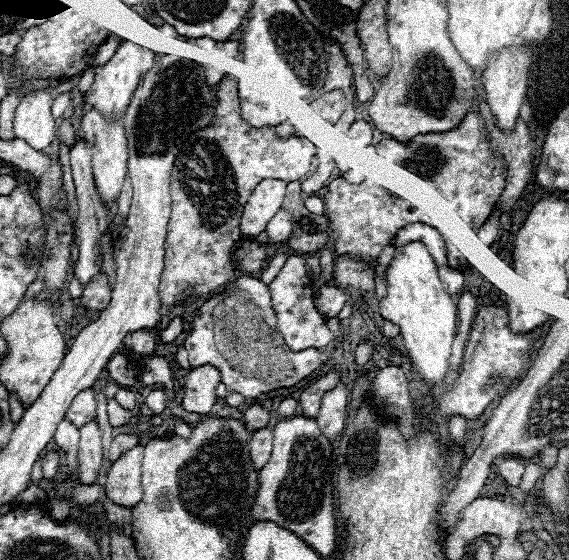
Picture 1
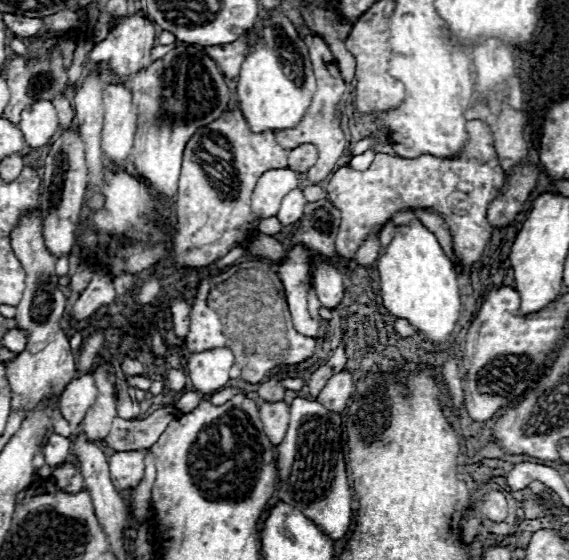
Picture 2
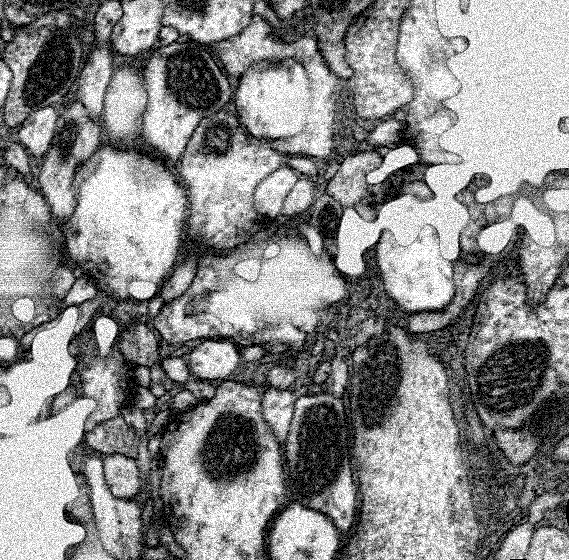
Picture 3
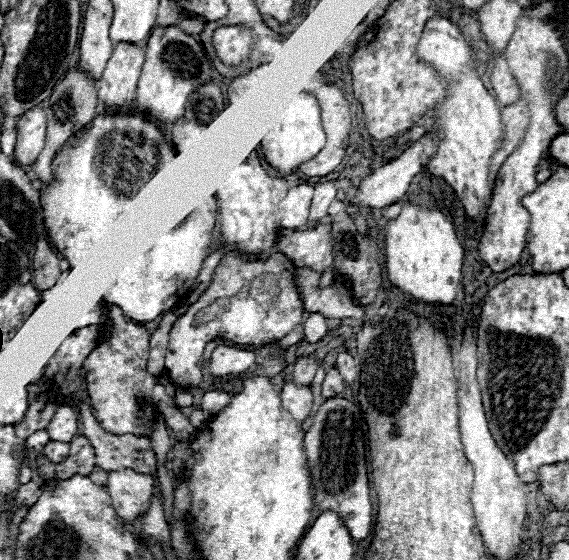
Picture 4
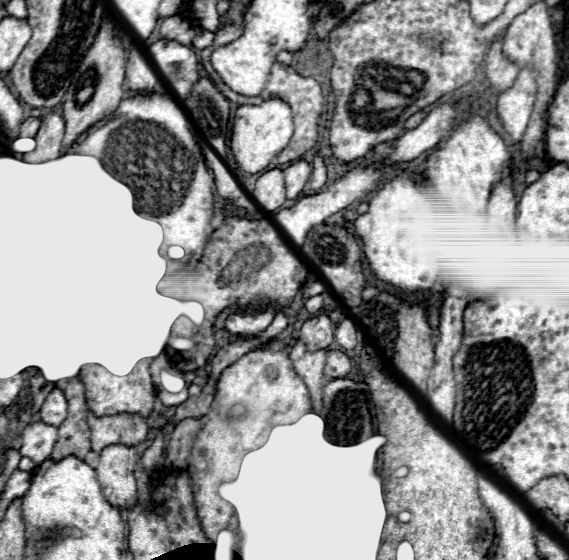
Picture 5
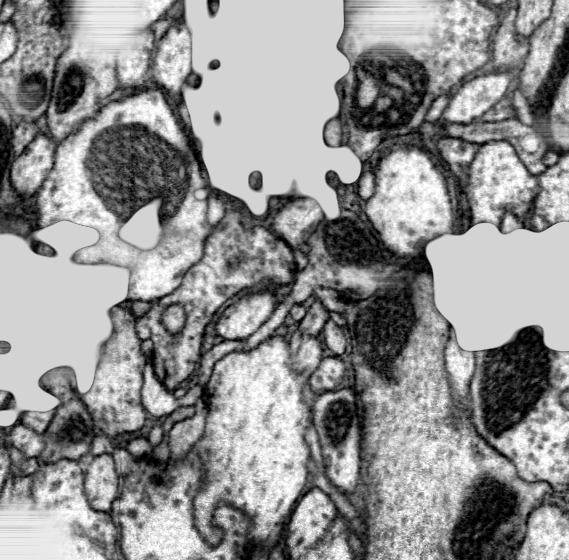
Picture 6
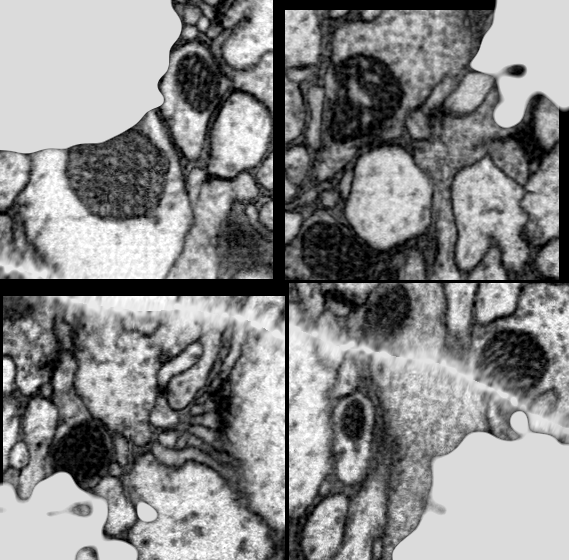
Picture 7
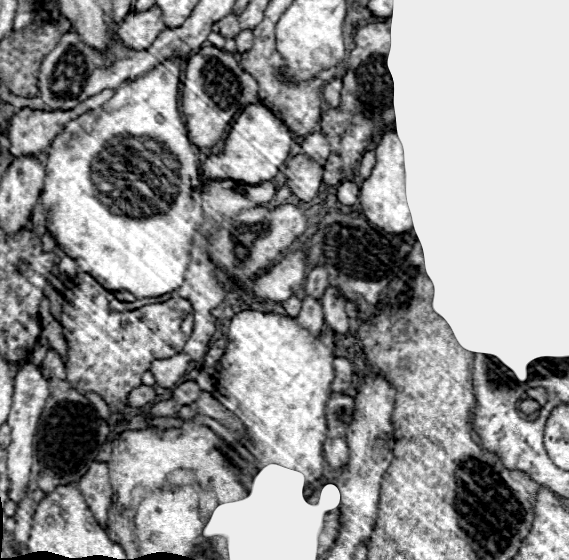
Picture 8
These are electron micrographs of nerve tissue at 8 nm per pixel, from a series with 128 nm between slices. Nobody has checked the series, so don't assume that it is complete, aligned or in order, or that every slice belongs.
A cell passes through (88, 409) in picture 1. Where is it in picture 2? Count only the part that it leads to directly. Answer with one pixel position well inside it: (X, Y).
(78, 397)

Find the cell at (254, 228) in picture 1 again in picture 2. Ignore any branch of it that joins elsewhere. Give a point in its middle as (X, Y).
(275, 185)

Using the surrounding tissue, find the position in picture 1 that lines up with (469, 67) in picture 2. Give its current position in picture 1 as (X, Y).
(478, 52)

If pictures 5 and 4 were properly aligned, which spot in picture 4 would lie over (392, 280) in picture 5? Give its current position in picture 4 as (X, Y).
(413, 279)

